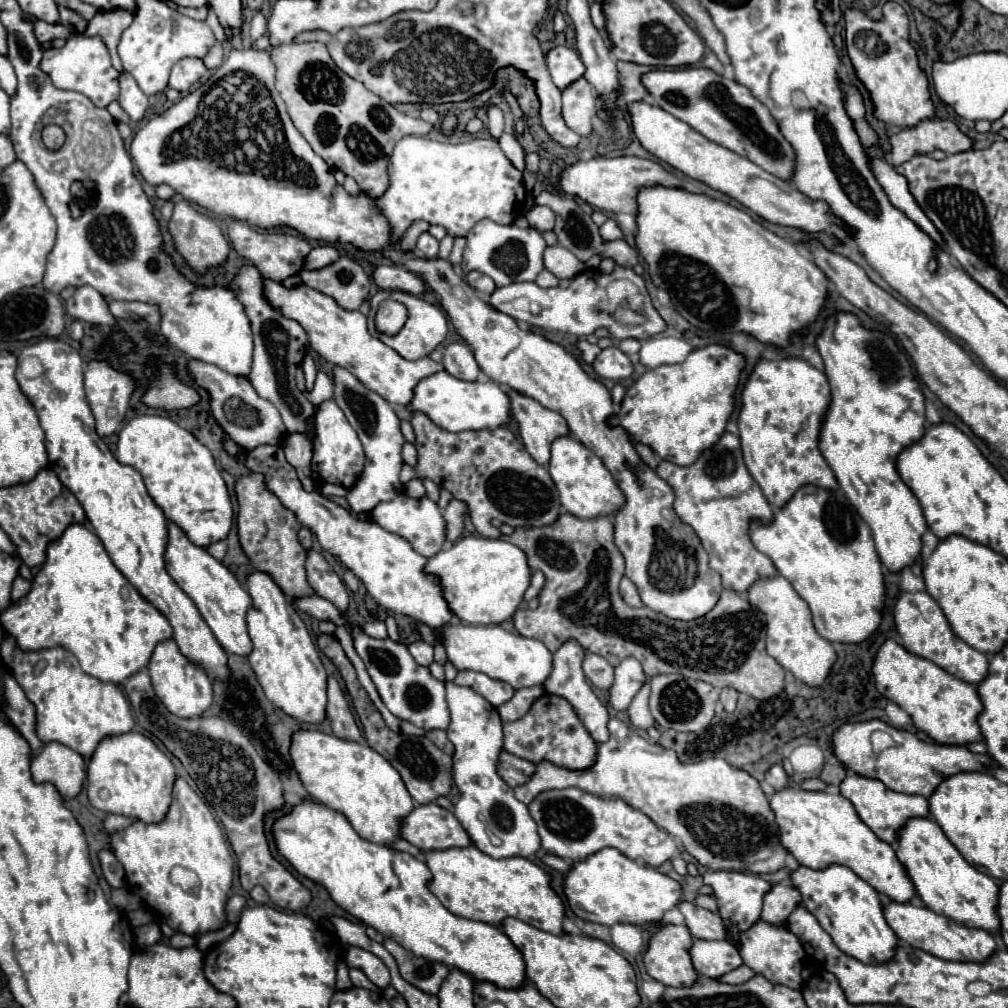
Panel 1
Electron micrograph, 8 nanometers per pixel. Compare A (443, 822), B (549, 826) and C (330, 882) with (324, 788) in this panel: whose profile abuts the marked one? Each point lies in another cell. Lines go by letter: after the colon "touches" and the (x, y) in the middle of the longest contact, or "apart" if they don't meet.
A: touches (403, 819)
B: apart
C: touches (349, 822)

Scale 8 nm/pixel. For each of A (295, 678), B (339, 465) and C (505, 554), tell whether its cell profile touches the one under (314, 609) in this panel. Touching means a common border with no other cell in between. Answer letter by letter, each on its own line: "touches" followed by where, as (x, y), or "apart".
A: touches (294, 605)
B: apart
C: apart

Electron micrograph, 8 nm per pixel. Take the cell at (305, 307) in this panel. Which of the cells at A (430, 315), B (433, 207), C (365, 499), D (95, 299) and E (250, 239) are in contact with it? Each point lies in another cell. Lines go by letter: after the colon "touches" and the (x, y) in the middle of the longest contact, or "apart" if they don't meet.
A: touches (392, 347)
B: apart
C: touches (365, 385)
D: apart
E: touches (273, 280)

